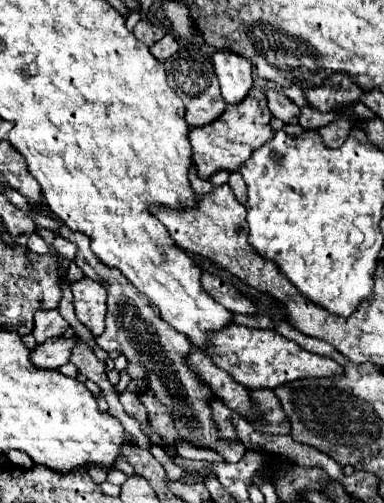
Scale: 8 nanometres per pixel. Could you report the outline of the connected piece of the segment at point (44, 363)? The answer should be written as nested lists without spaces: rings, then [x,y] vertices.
[[[75,337],[49,339],[31,351],[31,361],[33,361],[33,365],[37,365],[41,369],[57,369],[57,367],[69,363],[71,349],[75,347],[75,343],[77,343]]]

